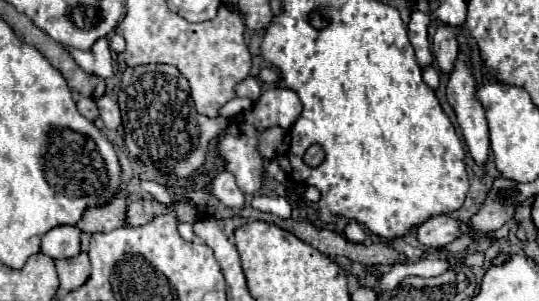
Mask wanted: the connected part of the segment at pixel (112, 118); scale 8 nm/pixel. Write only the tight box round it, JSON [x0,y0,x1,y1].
[96,96,122,130]

